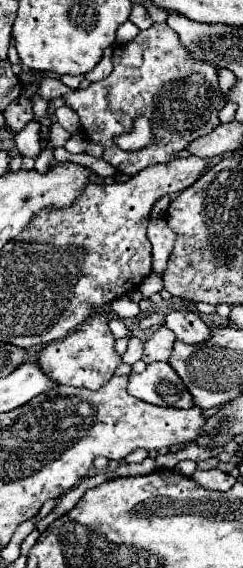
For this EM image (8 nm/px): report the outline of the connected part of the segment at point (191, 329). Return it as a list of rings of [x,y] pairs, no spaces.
[[[184,307],[182,309],[172,309],[166,315],[166,327],[170,327],[180,341],[190,343],[190,345],[202,343],[210,337],[210,329],[200,319],[200,315],[194,313],[194,311],[186,311]]]

